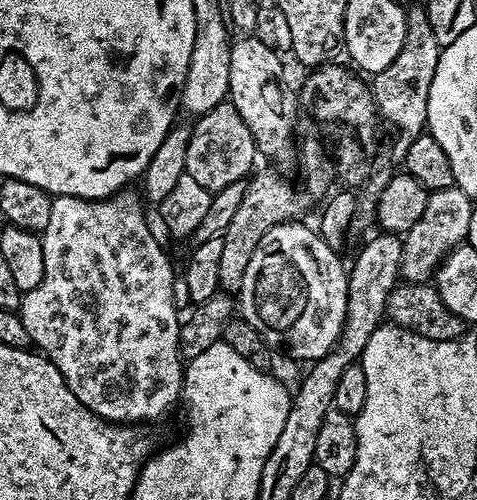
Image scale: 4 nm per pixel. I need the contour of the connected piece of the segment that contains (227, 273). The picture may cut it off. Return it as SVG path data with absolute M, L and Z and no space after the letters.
M314 139L308 140L306 148L303 151L301 148L300 163L301 159L302 171L306 174L307 192L293 191L286 184L285 177L277 175L274 171L260 172L261 170L259 170L246 183L244 201L240 201L240 209L236 209L236 214L232 217L232 222L228 224L228 229L221 234L224 250L220 256L220 288L223 292L241 292L248 261L252 261L252 253L256 253L256 245L260 241L260 237L264 237L264 233L268 233L268 229L272 229L278 223L288 223L302 217L306 206L310 203L310 195L325 193L326 186L330 183L330 175L332 179L332 163L331 160L330 163L326 160L321 145Z

